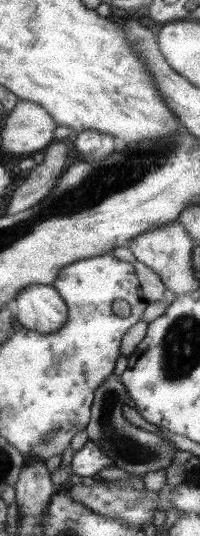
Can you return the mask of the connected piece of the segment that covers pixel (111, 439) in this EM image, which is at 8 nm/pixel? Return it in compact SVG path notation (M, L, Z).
M115 374L96 390L95 401L91 409L91 422L87 426L86 433L89 440L101 447L104 455L115 461L114 465L118 469L123 469L128 473L133 473L138 478L143 479L146 473L158 471L158 469L168 469L172 465L178 449L165 441L161 435L139 429L123 417L123 405L126 400L126 386Z

